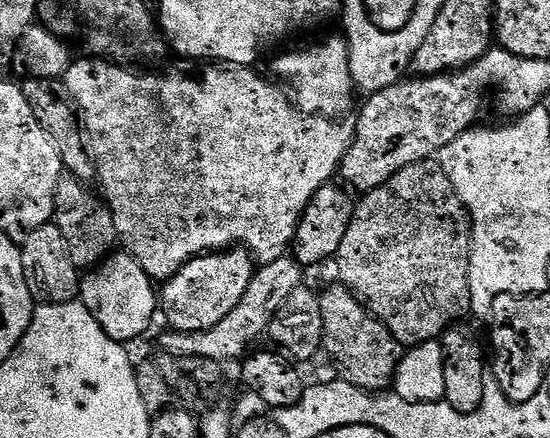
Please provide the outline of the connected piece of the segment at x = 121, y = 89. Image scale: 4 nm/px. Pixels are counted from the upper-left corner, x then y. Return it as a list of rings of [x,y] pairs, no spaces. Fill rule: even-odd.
[[[182,58],[177,61],[179,64],[172,65],[163,76],[137,76],[136,73],[126,69],[129,67],[119,66],[109,59],[89,59],[75,59],[66,69],[65,95],[78,117],[82,141],[86,153],[90,155],[90,161],[94,163],[96,184],[102,187],[100,196],[110,209],[118,235],[118,244],[143,267],[152,281],[165,282],[176,275],[190,260],[207,253],[229,250],[235,246],[247,250],[259,265],[276,262],[291,251],[300,218],[312,202],[316,190],[331,183],[339,175],[344,154],[354,140],[353,119],[337,120],[302,111],[294,103],[291,93],[281,83],[257,76],[254,73],[255,69],[250,66],[219,66],[214,62],[195,62],[189,58]]]

